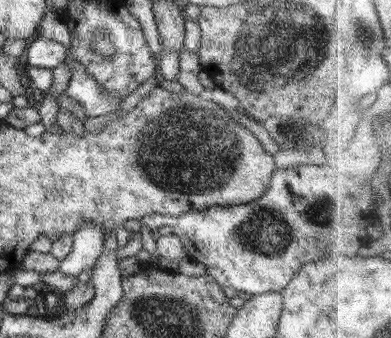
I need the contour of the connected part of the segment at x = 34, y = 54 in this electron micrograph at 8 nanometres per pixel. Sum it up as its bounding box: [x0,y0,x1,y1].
[26,37,69,69]

